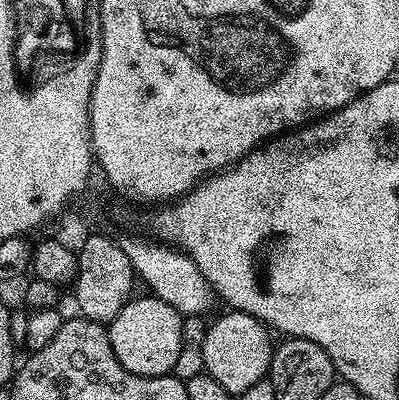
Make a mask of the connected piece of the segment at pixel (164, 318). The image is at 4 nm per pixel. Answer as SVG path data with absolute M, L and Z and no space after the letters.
M133 297L130 299L121 309L121 313L117 313L117 317L111 320L107 327L107 336L113 345L113 353L117 357L117 361L121 361L121 365L125 365L125 369L129 373L137 373L145 377L169 375L172 374L174 365L178 361L178 355L182 352L184 316L180 315L177 309L173 309L173 305L165 305L165 301L154 297L146 298Z

